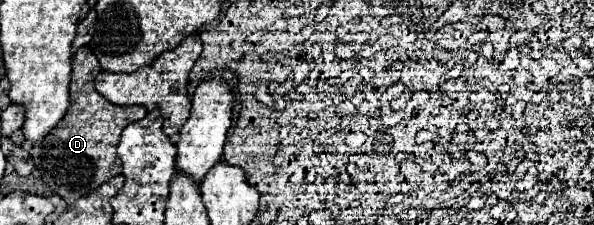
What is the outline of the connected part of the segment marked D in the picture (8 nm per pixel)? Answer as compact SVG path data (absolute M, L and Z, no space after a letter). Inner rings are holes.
M78 49L72 57L72 81L70 81L70 109L64 119L52 129L52 133L30 149L34 165L42 181L58 193L68 205L76 199L96 191L102 183L122 173L122 161L116 153L116 145L124 127L140 121L148 111L142 105L112 105L100 93L94 91L94 79L100 73L98 59L88 49Z

